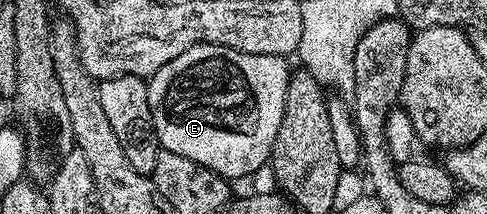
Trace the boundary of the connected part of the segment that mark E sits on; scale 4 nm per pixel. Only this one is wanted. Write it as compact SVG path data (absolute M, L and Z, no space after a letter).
M212 43L193 45L181 53L181 57L173 57L169 65L161 65L155 75L150 76L147 88L149 89L149 109L153 113L153 125L155 135L159 138L159 146L162 150L181 153L181 157L189 157L189 161L197 161L197 165L205 165L210 171L216 171L228 181L236 181L242 175L251 175L268 166L273 141L277 137L277 129L281 129L281 117L285 113L285 93L287 92L288 60L281 55L258 55L257 53L241 53L237 49L229 49Z

